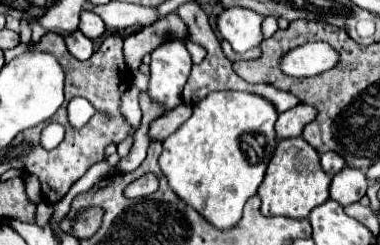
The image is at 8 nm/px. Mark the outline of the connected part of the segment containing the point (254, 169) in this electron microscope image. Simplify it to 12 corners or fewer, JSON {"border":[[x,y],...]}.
{"border":[[210,93],[164,141],[168,185],[218,229],[262,183],[276,107]]}

